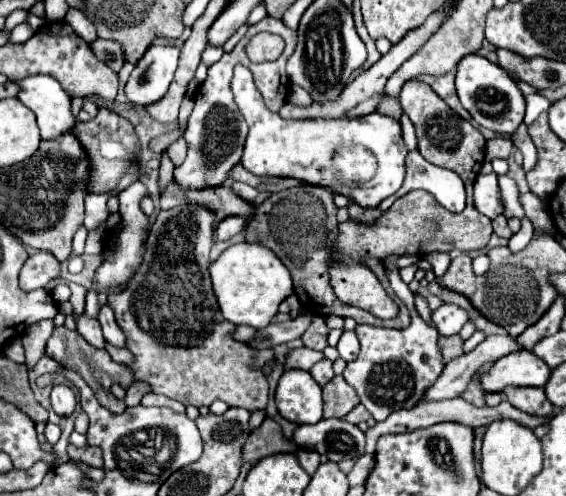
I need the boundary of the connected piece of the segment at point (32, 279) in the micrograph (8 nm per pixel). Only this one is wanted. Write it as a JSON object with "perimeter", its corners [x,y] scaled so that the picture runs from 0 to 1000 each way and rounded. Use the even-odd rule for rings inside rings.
{"perimeter":[[[67,508],[53,516],[35,548],[35,581],[42,589],[81,581],[110,548],[106,528],[88,508]]]}

